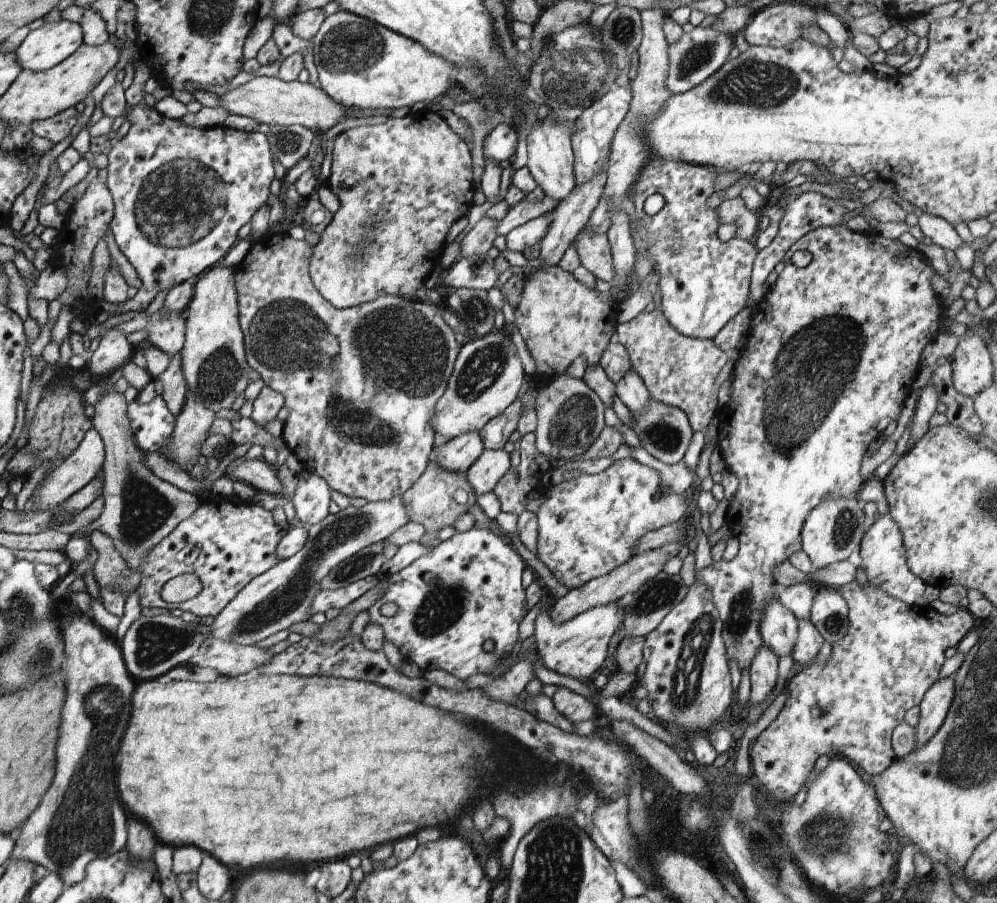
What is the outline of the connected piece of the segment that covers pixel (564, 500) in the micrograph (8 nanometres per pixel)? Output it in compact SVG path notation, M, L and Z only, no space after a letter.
M634 457L615 460L599 474L585 474L566 480L543 493L546 501L537 513L537 556L555 578L569 589L578 588L630 560L637 554L637 550L634 551L633 548L641 536L688 517L690 504L687 493L664 492L659 472L639 463Z

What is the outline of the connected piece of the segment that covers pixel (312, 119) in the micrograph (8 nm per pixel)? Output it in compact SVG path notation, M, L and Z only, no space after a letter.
M255 77L221 96L221 104L230 114L253 118L258 123L272 125L302 125L316 134L323 134L346 119L348 108L324 92L322 87L296 79L285 81L280 77Z

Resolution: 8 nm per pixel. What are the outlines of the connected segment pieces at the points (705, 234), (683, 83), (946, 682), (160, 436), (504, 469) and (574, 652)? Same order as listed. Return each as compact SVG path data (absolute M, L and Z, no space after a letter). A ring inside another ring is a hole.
M654 156L636 178L630 196L636 208L636 220L632 222L633 219L629 216L636 254L650 252L650 256L654 257L653 270L658 274L662 295L661 311L677 331L692 338L713 339L733 316L748 306L751 272L757 255L756 246L750 241L733 238L721 242L716 235L718 214L716 208L706 206L706 200L715 192L713 186L717 172L718 170L707 168L706 165ZM656 193L664 198L664 207L658 213L648 215L642 209L643 202Z
M694 27L691 32L683 32L680 39L674 44L669 44L669 75L667 87L675 95L685 93L698 86L711 74L714 74L726 62L733 44L733 36L717 31L714 27Z
M955 673L939 678L926 691L920 704L921 715L916 726L916 747L921 747L942 726L955 695Z
M160 395L148 404L133 401L129 404L128 414L137 444L146 454L157 451L166 438L174 432L176 426L176 417L168 410L165 400Z
M484 447L480 456L466 471L467 481L476 496L492 491L504 475L511 473L510 455L498 447Z
M616 602L596 605L563 623L555 623L546 610L535 620L536 638L534 648L540 656L542 666L572 678L590 678L594 672L600 672L608 654L610 638L621 628L625 618L626 607L620 607Z

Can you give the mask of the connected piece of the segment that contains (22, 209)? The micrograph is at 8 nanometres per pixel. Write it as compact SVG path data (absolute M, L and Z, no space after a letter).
M68 135L64 140L56 143L51 151L42 154L43 157L42 160L39 161L39 172L37 176L33 182L25 188L22 196L13 204L13 212L11 213L13 219L11 220L10 226L13 230L16 230L16 232L20 232L20 230L24 228L26 220L30 218L30 214L32 214L34 206L36 206L36 195L40 192L42 186L45 186L46 178L48 178L50 164L56 160L57 156L71 146L74 139L75 138Z

